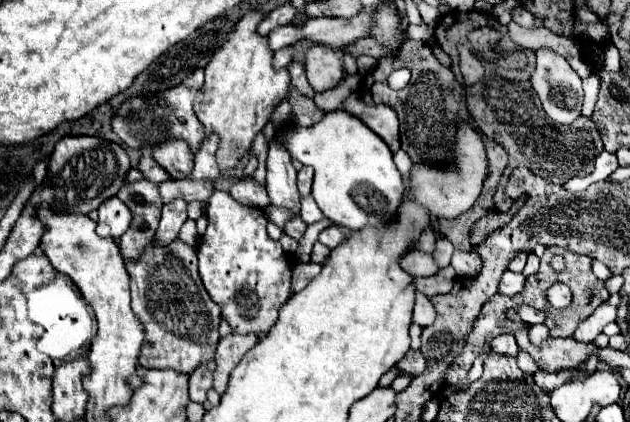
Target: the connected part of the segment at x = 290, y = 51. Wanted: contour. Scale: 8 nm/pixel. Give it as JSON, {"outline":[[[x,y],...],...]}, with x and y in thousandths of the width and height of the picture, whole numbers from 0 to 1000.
{"outline":[[[454,109],[454,114],[448,114],[448,118],[441,118],[438,128],[435,128],[435,161],[448,161],[448,156],[457,156],[460,147],[467,147],[467,137],[470,137],[470,114],[467,109]]]}

